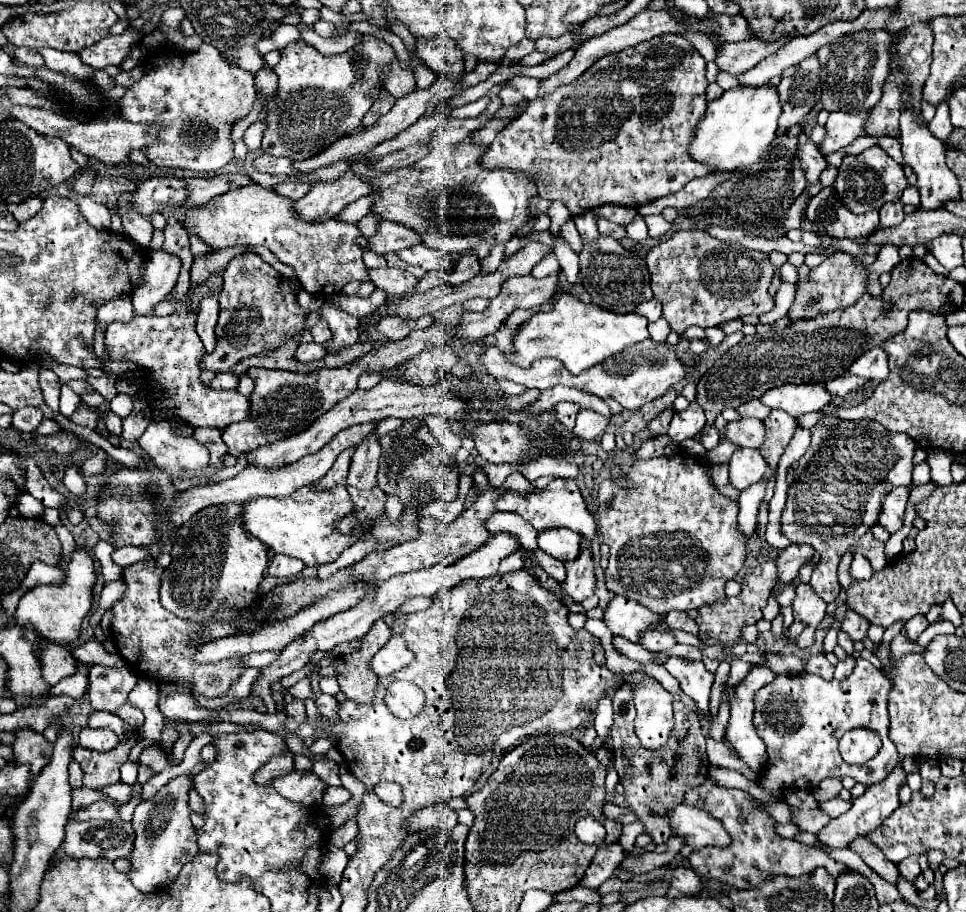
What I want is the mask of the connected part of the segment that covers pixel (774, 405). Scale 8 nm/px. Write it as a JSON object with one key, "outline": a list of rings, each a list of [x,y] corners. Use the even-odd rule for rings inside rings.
{"outline":[[[822,383],[816,385],[782,385],[770,389],[760,397],[770,409],[782,409],[792,417],[800,417],[810,411],[820,411],[824,405],[832,403],[832,395],[826,393]]]}

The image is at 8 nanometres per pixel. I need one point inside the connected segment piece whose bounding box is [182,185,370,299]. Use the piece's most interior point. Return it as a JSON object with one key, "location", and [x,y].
{"location":[326,256]}

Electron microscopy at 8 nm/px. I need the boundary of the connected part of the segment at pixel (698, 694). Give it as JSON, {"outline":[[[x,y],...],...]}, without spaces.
{"outline":[[[670,657],[664,667],[678,679],[682,691],[696,701],[698,709],[708,715],[708,699],[710,687],[714,683],[714,673],[710,673],[702,661],[694,661],[688,657]]]}

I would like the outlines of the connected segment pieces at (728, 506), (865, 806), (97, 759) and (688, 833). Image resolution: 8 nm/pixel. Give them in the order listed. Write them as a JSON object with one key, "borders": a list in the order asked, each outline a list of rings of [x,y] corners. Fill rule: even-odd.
{"borders":[[[[678,447],[672,455],[634,463],[624,477],[632,481],[632,489],[620,489],[612,479],[602,481],[598,489],[598,531],[610,547],[610,563],[606,567],[608,591],[634,599],[660,615],[672,609],[690,611],[724,599],[724,585],[736,577],[746,561],[748,539],[738,531],[738,505],[720,495],[706,473],[706,465]],[[646,535],[654,541],[643,541]]],[[[890,773],[880,785],[870,785],[864,795],[860,795],[860,797],[856,797],[856,799],[852,801],[852,809],[850,809],[850,811],[846,811],[846,813],[840,815],[838,819],[832,819],[832,821],[818,833],[820,841],[826,843],[828,847],[846,847],[856,835],[866,835],[866,833],[870,833],[872,829],[876,829],[878,825],[882,825],[882,823],[892,815],[892,811],[900,805],[900,801],[898,801],[898,791],[900,791],[900,787],[904,785],[904,781],[906,781],[906,773]]],[[[137,736],[130,737],[124,745],[116,745],[110,753],[98,753],[84,747],[74,749],[74,759],[80,763],[84,773],[84,787],[94,791],[102,791],[106,785],[114,785],[120,781],[120,767],[128,761],[130,749],[139,742]]],[[[678,805],[676,809],[668,809],[664,817],[670,821],[670,829],[674,829],[678,837],[684,837],[686,845],[690,845],[692,849],[706,845],[726,847],[730,843],[730,837],[724,831],[722,823],[708,817],[708,813],[702,809]]]]}

